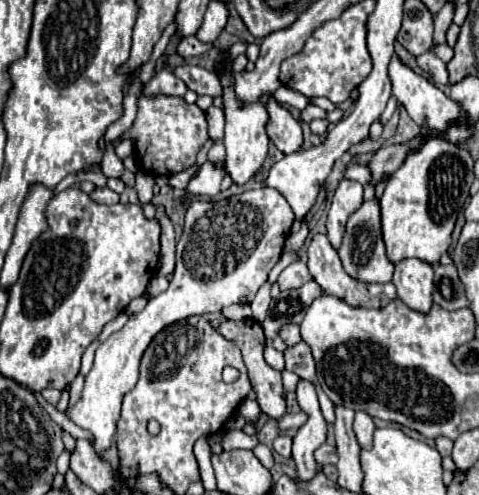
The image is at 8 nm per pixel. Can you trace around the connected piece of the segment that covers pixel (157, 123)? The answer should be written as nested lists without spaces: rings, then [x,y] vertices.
[[[143,91],[137,97],[137,117],[133,125],[113,143],[117,145],[123,139],[133,141],[133,157],[141,171],[159,177],[159,175],[175,175],[195,163],[195,157],[203,143],[209,139],[205,111],[197,105],[185,103],[183,97],[157,95],[147,97]]]

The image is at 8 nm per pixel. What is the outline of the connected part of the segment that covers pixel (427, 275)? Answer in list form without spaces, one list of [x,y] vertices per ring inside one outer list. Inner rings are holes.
[[[405,259],[395,265],[393,283],[397,297],[413,311],[427,313],[433,305],[433,267],[419,259]]]

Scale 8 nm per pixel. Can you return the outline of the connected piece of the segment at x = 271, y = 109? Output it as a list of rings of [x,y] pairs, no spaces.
[[[271,98],[265,104],[269,113],[269,121],[265,131],[269,139],[275,143],[277,149],[281,149],[285,155],[295,153],[303,145],[303,135],[301,135],[301,125],[275,98]]]

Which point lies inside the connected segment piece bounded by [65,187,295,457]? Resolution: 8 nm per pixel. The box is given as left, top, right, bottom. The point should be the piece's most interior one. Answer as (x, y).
(227, 249)

